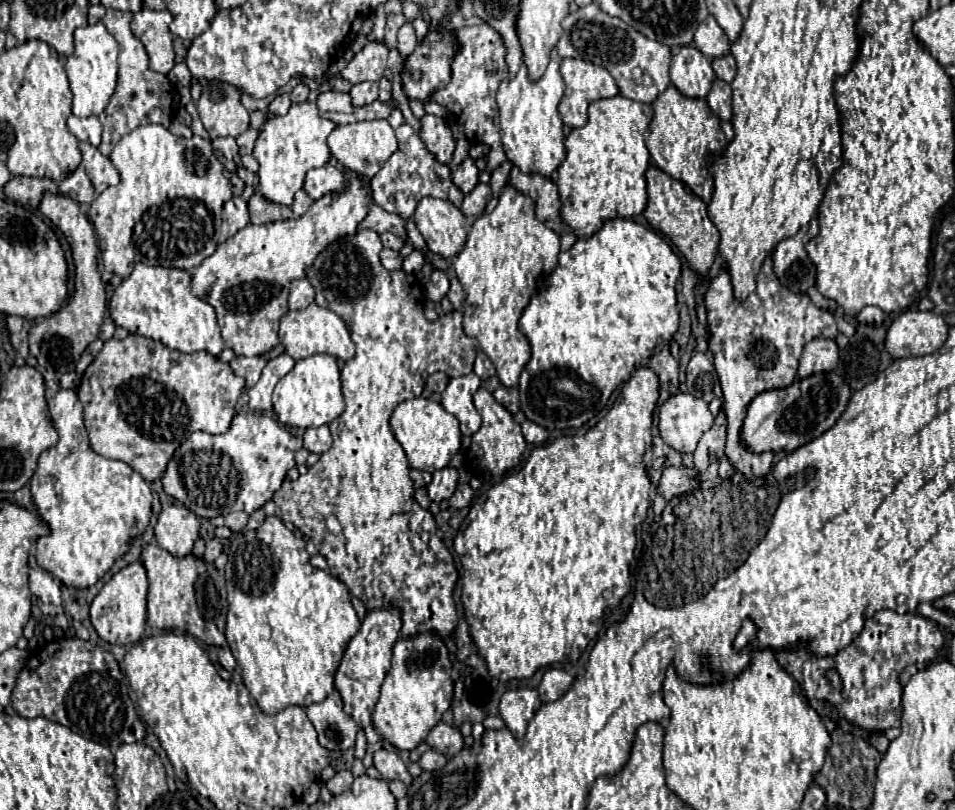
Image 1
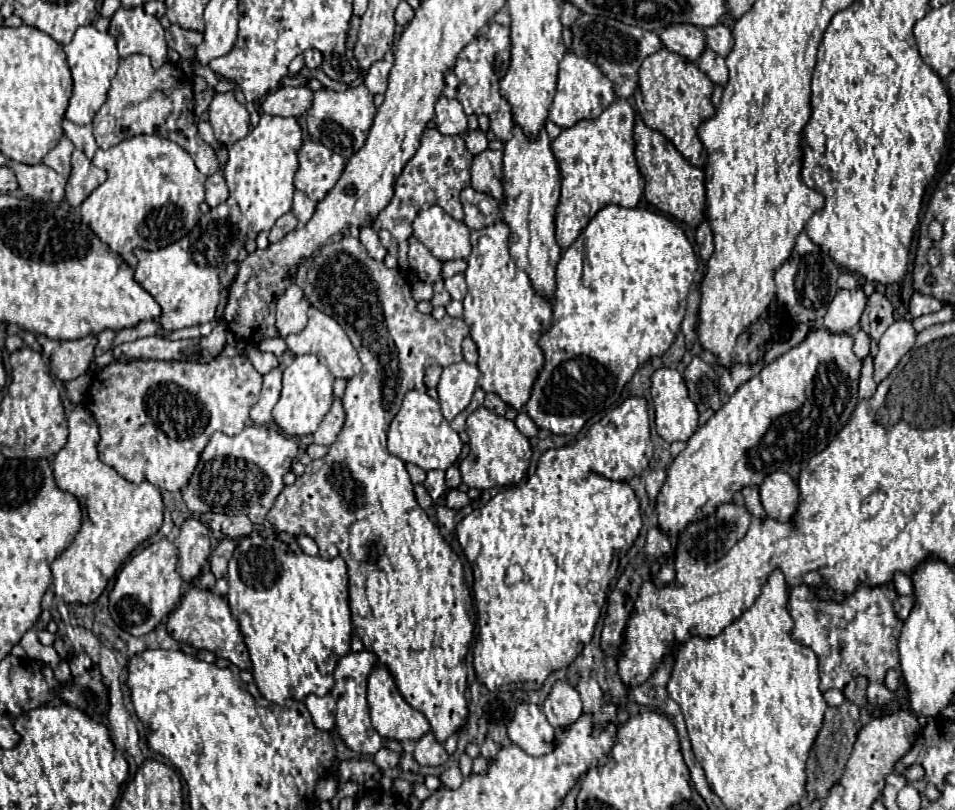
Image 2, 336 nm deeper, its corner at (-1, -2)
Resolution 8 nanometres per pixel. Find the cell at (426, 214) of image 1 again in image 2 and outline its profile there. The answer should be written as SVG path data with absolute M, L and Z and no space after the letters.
M438 205L418 213L414 221L414 237L440 261L466 259L472 251L470 229L444 213Z

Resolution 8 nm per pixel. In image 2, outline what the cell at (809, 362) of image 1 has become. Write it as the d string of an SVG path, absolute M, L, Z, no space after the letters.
M862 289L838 291L828 307L828 313L822 319L822 327L836 335L850 333L854 327L858 327L864 307L866 295Z

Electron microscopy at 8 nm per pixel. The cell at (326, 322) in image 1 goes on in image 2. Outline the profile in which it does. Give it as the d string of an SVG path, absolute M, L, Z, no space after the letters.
M310 307L308 309L308 325L302 333L296 333L296 335L288 335L286 339L286 345L288 349L294 353L294 355L304 355L304 353L314 353L314 355L320 355L320 357L326 357L326 365L328 369L332 371L334 377L344 377L344 379L350 379L354 375L358 375L358 371L362 369L362 363L358 359L358 353L356 349L352 347L346 331L332 319L328 317L326 313Z

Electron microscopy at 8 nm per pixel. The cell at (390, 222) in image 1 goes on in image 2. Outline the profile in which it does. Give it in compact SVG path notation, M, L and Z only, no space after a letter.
M416 237L408 239L408 261L410 267L418 273L418 277L424 283L434 283L440 279L440 269L442 269L442 261L436 259Z

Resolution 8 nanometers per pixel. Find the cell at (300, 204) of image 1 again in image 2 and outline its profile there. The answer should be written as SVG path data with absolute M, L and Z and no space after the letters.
M296 191L296 193L294 193L292 213L294 213L294 217L296 217L302 225L310 221L310 217L312 217L314 209L316 209L316 203L314 203L314 201L310 201L302 191Z

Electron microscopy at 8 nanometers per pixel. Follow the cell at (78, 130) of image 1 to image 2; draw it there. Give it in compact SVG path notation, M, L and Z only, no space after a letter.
M64 119L62 129L64 129L64 135L76 145L76 149L82 149L88 159L94 157L98 145L96 145L94 135L92 135L92 125L76 125L76 123Z

